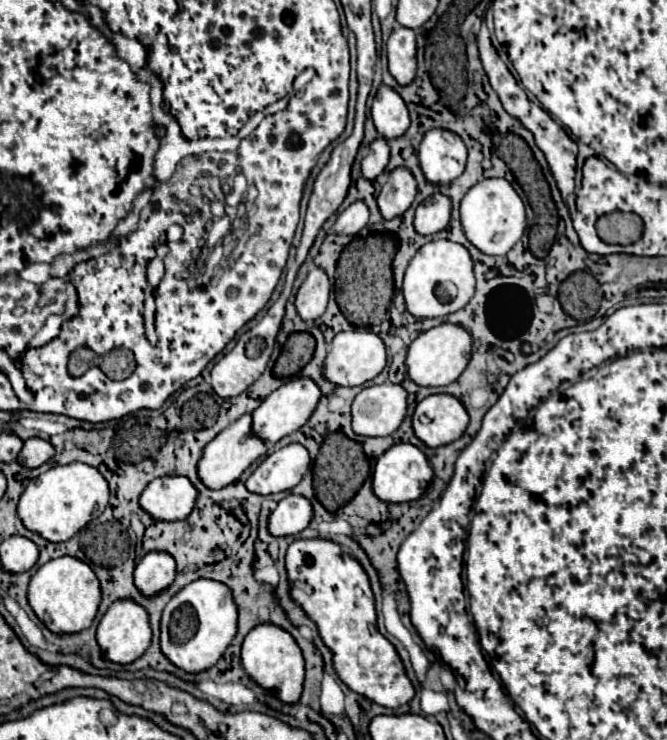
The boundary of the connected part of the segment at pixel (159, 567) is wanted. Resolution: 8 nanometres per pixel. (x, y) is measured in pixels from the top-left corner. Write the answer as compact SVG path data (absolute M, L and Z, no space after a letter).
M148 553L134 571L134 585L144 597L154 597L166 591L176 575L174 559L168 553Z

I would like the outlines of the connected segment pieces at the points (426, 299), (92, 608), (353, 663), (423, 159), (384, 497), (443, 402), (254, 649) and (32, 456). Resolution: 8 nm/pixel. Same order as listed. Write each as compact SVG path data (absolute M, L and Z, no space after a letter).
M434 239L418 249L404 273L404 301L406 309L416 319L438 319L462 309L474 295L474 271L468 251L452 241Z
M58 557L42 565L28 585L28 603L36 617L56 635L74 635L88 629L100 605L100 585L88 563L74 557Z
M300 539L294 541L286 551L286 573L290 583L292 601L304 609L304 613L316 623L324 645L332 651L332 665L342 683L366 699L382 707L400 707L414 697L414 687L404 673L404 665L388 639L384 639L376 629L374 597L366 573L352 557L344 555L340 545L324 539Z
M430 129L418 149L420 169L428 183L450 185L456 181L466 167L466 145L464 141L446 129Z
M394 445L382 457L378 457L372 473L372 491L384 503L404 503L418 499L432 479L432 469L426 455L414 445Z
M430 395L422 399L412 415L414 435L426 447L442 447L456 441L468 425L468 413L456 397Z
M258 625L254 627L244 643L242 643L242 669L248 677L258 683L266 693L274 693L282 703L296 705L302 695L302 681L304 681L304 659L300 647L294 643L290 633L282 631L274 625Z
M34 437L34 439L24 441L24 447L22 447L20 455L18 455L18 463L22 467L36 469L36 467L44 465L46 461L50 461L52 457L54 457L54 447L48 441Z

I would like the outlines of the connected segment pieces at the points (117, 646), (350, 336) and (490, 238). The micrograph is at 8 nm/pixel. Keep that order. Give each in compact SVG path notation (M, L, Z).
M116 601L104 613L104 617L98 625L98 631L96 631L96 641L100 645L100 651L104 653L104 657L108 661L118 663L118 665L128 665L136 659L140 659L144 655L144 651L148 649L150 639L152 639L152 631L148 625L148 613L134 601Z
M352 329L338 333L332 339L328 357L322 367L322 375L336 387L358 387L364 385L366 381L372 381L384 369L384 365L386 365L386 349L382 339L366 329Z
M490 179L474 185L460 203L460 221L466 239L484 255L506 255L526 229L524 203L506 179Z

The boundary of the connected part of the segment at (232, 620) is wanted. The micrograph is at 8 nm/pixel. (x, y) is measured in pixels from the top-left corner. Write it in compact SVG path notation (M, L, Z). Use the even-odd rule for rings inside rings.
M198 579L186 589L178 591L164 607L160 623L160 651L162 655L186 673L202 673L216 665L226 647L236 635L236 605L230 589L218 581Z

